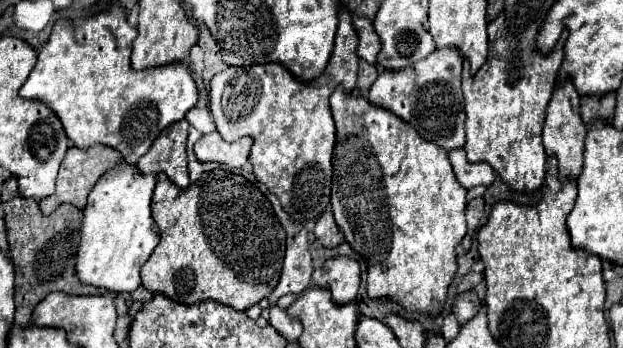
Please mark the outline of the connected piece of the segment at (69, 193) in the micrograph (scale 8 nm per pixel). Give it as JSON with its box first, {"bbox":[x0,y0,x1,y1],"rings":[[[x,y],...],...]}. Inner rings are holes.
{"bbox":[39,144,123,214],"rings":[[[95,144],[95,146],[87,148],[87,150],[81,150],[81,148],[71,146],[71,148],[67,150],[65,160],[61,162],[55,194],[49,196],[49,198],[39,200],[41,212],[43,212],[43,214],[51,214],[59,204],[73,204],[73,206],[77,206],[77,208],[85,208],[87,196],[89,196],[89,192],[93,190],[93,186],[99,182],[99,178],[101,178],[105,172],[109,172],[111,168],[119,166],[121,162],[123,162],[123,156],[121,156],[115,148],[107,148],[107,146]]]}

